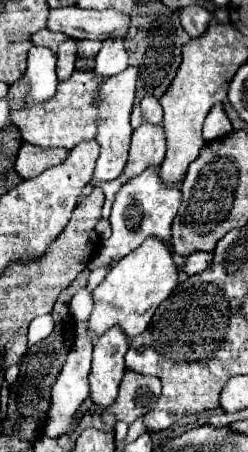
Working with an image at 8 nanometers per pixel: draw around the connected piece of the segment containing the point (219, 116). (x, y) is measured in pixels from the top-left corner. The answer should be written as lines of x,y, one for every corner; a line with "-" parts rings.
223,103
219,105
213,105
211,113
207,115
205,119
205,125
203,125
203,139
205,141
215,141
215,139
221,139
225,137
227,133
231,133
231,121
223,109

